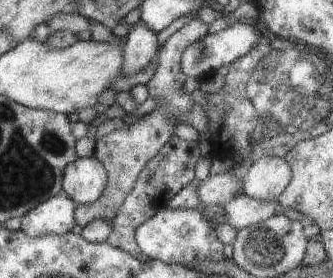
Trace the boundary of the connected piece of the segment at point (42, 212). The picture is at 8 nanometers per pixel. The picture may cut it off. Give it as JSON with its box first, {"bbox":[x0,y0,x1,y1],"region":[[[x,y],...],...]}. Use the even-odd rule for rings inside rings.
{"bbox":[19,193,77,238],"region":[[[65,193],[54,195],[22,215],[19,230],[31,238],[67,233],[76,224],[73,209],[77,209],[77,204],[70,197],[65,197]]]}

